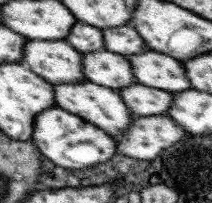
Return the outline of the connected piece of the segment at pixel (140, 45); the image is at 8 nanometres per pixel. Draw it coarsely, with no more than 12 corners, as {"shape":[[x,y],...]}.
{"shape":[[133,26],[103,29],[106,49],[125,57],[150,50]]}

